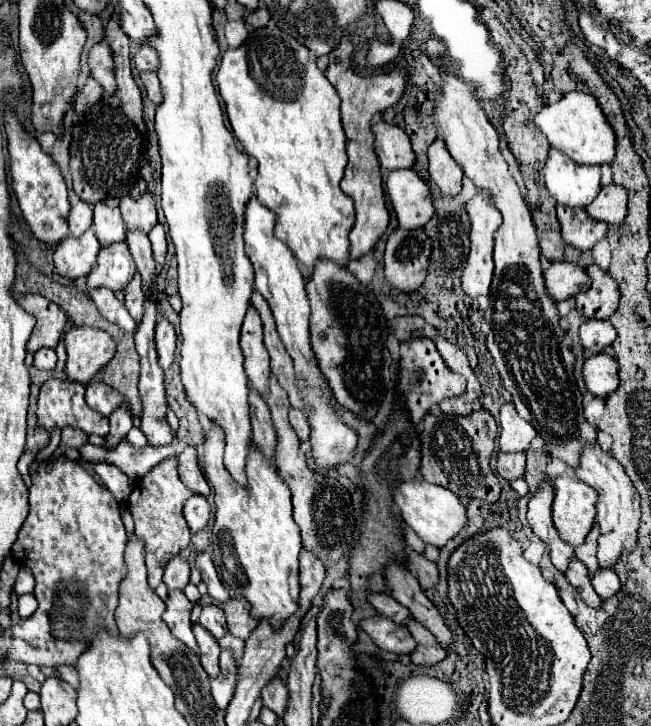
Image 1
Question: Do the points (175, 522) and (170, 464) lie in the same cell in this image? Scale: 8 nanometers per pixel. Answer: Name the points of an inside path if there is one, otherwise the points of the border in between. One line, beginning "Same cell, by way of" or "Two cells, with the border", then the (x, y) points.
Same cell, by way of (163, 506)

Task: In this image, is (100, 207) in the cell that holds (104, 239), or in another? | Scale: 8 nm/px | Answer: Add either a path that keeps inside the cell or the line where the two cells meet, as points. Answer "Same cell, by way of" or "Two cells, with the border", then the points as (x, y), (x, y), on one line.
Same cell, by way of (101, 223)

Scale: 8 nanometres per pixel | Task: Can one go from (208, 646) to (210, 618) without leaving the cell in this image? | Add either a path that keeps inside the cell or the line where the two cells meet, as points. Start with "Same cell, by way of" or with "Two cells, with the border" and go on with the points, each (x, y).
Two cells, with the border (199, 624), (205, 627), (205, 629), (207, 629), (207, 631), (210, 633), (210, 636), (213, 636), (218, 641)

